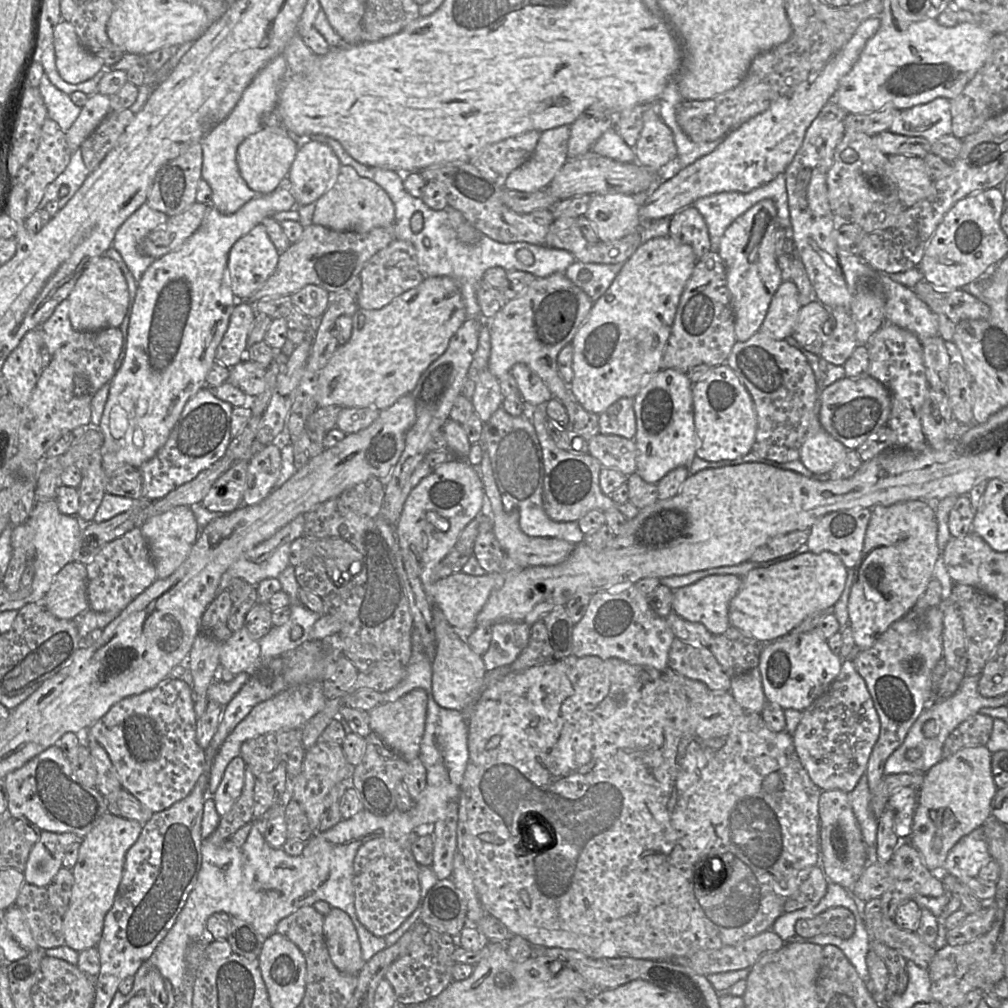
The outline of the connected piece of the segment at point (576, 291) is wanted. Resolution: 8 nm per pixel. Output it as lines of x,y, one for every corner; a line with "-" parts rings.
556,273
546,278
537,278
524,294
507,301
505,306
492,319
487,320
489,321
491,338
490,372
499,379
511,372
515,364
522,363
541,378
554,398
560,402
577,401
569,385
564,382
558,372
557,357
566,345
572,343
574,336
587,318
592,305
593,301
589,296
573,284
564,273

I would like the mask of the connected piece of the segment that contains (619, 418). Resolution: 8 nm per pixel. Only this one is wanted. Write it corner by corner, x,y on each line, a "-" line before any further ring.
621,398
598,416
600,433
633,440
636,417
633,398

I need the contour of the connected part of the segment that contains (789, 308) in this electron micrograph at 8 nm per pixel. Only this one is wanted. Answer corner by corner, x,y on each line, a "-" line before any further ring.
782,281
774,293
761,330
777,340
785,340
797,323
802,307
797,286
792,281

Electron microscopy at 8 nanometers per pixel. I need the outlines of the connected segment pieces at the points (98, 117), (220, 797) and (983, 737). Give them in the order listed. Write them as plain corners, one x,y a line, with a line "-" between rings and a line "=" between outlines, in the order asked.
95,92
88,97
78,118
66,132
72,153
79,149
83,141
93,133
110,112
110,96
=
241,757
232,759
227,765
216,791
212,795
220,817
225,816
242,793
246,764
=
977,713
959,724
944,742
942,759
964,747
985,746
992,732
993,720
988,715

